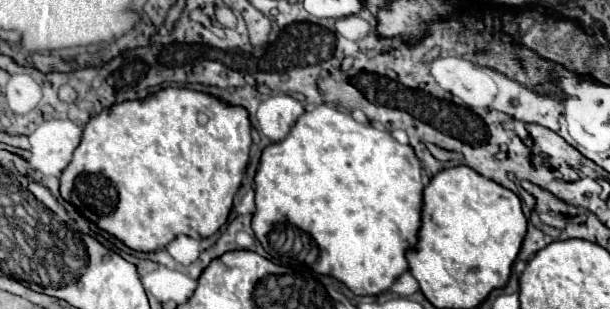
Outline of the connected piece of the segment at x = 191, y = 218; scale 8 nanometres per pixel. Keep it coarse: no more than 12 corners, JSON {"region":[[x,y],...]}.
{"region":[[165,87],[93,115],[61,195],[135,251],[225,225],[243,107]]}

